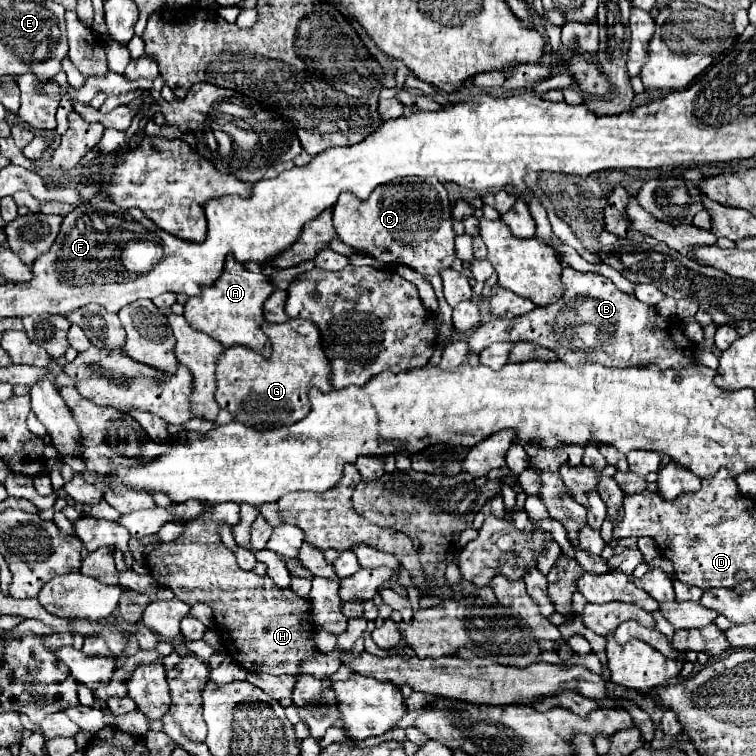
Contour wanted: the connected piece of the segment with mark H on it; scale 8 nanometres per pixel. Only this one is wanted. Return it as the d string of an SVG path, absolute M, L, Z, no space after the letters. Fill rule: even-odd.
M235 502L215 504L211 512L205 512L201 518L197 518L193 522L187 522L187 530L177 540L163 542L161 546L157 546L151 552L151 556L147 556L147 560L145 560L147 568L149 568L151 576L157 580L157 584L169 586L181 602L185 602L189 606L203 602L213 608L213 616L215 616L215 624L217 624L219 636L221 636L223 650L233 658L233 662L243 666L247 672L267 672L273 676L299 674L301 662L319 652L315 646L315 640L313 640L315 624L311 620L311 602L307 598L293 594L289 587L288 592L267 590L265 585L270 582L269 578L257 576L255 572L245 572L239 568L235 554L231 550L227 550L217 536L217 528L221 524L235 526L237 522L239 522L239 504L235 504Z

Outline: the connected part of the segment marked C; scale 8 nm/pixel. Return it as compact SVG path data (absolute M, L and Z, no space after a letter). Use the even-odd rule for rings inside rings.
M395 180L391 184L383 184L371 192L367 200L359 200L351 196L351 192L343 192L337 204L333 206L333 224L339 232L341 242L371 254L373 258L389 264L405 264L421 274L435 276L441 270L453 264L455 256L455 232L451 228L451 210L447 202L447 190L439 180Z

